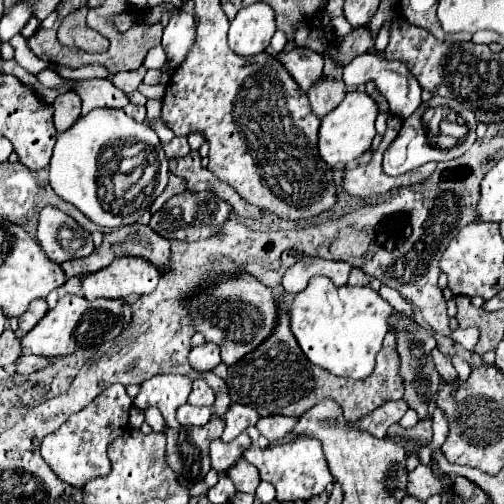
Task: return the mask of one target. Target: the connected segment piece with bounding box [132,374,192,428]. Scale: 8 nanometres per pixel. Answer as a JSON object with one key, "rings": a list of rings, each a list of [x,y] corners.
{"rings":[[[170,374],[154,376],[140,386],[140,392],[134,398],[132,406],[142,412],[150,406],[156,406],[160,408],[168,428],[178,428],[180,422],[176,420],[176,410],[182,404],[186,404],[190,388],[192,380],[188,376],[170,376]]]}

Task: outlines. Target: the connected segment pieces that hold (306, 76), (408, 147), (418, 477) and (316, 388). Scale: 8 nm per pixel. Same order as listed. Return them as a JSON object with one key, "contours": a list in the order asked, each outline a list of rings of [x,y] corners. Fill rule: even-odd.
{"contours":[[[[294,48],[290,52],[282,52],[278,60],[304,92],[318,80],[318,76],[322,76],[324,60],[310,48]]],[[[432,96],[430,102],[420,104],[420,108],[418,108],[418,112],[416,112],[414,116],[418,118],[418,122],[414,122],[414,118],[404,120],[404,126],[402,126],[400,134],[398,134],[396,140],[388,146],[388,150],[384,152],[384,172],[386,172],[388,176],[400,176],[400,174],[410,172],[412,168],[418,168],[418,166],[422,166],[422,164],[426,164],[426,162],[442,162],[442,160],[458,158],[458,156],[462,156],[462,154],[474,144],[474,140],[476,140],[476,118],[474,118],[474,112],[468,110],[468,108],[464,108],[460,102],[456,102],[456,100],[452,100],[452,98]],[[434,106],[448,106],[448,108],[452,108],[458,116],[462,116],[462,120],[464,120],[466,126],[468,126],[468,134],[466,134],[454,148],[450,148],[450,150],[442,150],[442,148],[438,148],[436,144],[430,144],[428,132],[426,132],[426,128],[422,128],[422,114],[424,114],[424,110],[426,110],[426,108],[434,108]]],[[[420,464],[416,470],[412,470],[408,474],[406,492],[408,492],[408,496],[414,496],[414,498],[418,498],[418,500],[424,502],[424,500],[428,500],[434,494],[444,492],[448,486],[450,486],[450,478],[448,476],[438,478],[438,476],[432,474],[430,466]]],[[[282,310],[278,316],[278,328],[274,330],[274,336],[270,336],[270,340],[266,340],[262,346],[250,352],[246,360],[240,360],[238,364],[228,368],[226,386],[230,388],[230,396],[234,396],[234,402],[256,408],[260,416],[302,416],[320,400],[332,398],[338,400],[338,404],[342,404],[346,420],[356,422],[380,408],[382,404],[402,398],[402,378],[398,376],[394,332],[388,332],[388,336],[384,338],[376,370],[366,380],[350,380],[334,376],[306,360],[306,356],[298,348],[294,334],[290,332],[288,314]]]]}

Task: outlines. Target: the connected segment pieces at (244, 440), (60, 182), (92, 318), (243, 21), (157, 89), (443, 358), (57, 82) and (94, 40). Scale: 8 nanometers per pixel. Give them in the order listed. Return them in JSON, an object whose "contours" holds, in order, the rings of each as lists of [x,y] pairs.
{"contours":[[[[242,432],[242,436],[238,436],[236,440],[232,440],[230,444],[222,442],[222,440],[214,440],[214,444],[210,444],[210,462],[212,468],[218,474],[226,474],[242,456],[242,452],[250,448],[250,438],[246,432]]],[[[96,108],[84,116],[78,118],[78,122],[68,128],[66,132],[62,132],[56,140],[56,146],[54,146],[54,154],[52,154],[52,160],[50,160],[50,186],[52,190],[56,192],[56,196],[60,196],[62,200],[74,204],[80,212],[84,212],[94,224],[102,226],[102,228],[118,228],[131,224],[137,221],[139,217],[133,217],[130,215],[112,214],[112,212],[106,212],[100,204],[100,198],[98,198],[98,184],[96,184],[96,170],[98,170],[98,156],[102,152],[102,148],[106,146],[112,146],[114,142],[120,142],[120,140],[134,140],[134,142],[144,142],[152,148],[156,148],[158,152],[159,170],[157,173],[157,180],[152,192],[152,197],[148,196],[145,200],[145,210],[148,210],[153,201],[158,198],[158,194],[166,188],[168,184],[168,158],[162,150],[162,144],[158,140],[156,133],[148,126],[148,124],[138,124],[136,120],[128,118],[124,114],[124,110],[112,110],[112,108]]],[[[66,294],[58,300],[58,304],[46,312],[46,316],[22,338],[22,350],[44,356],[44,358],[62,358],[80,348],[100,346],[106,340],[112,340],[122,332],[124,318],[124,302],[122,300],[84,300],[82,296]]],[[[256,2],[242,8],[230,22],[228,44],[238,56],[256,56],[266,52],[276,32],[274,10],[268,4]]],[[[142,83],[137,90],[147,99],[161,100],[164,97],[166,86],[163,84],[146,85]]],[[[437,348],[432,350],[431,354],[434,365],[440,376],[442,376],[444,380],[452,380],[452,386],[456,388],[458,374],[452,366],[451,360],[446,355],[442,354]]],[[[44,70],[44,72],[40,72],[38,74],[38,80],[44,84],[44,86],[62,86],[62,84],[68,84],[68,80],[64,80],[64,78],[60,78],[54,70]]],[[[82,7],[66,16],[58,29],[57,38],[65,46],[76,47],[86,52],[104,52],[109,41],[95,30],[86,26],[89,7]]]]}

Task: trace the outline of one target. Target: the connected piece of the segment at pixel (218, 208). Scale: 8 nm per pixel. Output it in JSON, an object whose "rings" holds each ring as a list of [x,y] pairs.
{"rings":[[[182,192],[172,196],[152,218],[150,228],[158,232],[166,240],[202,240],[206,236],[214,236],[218,228],[226,222],[230,216],[232,206],[226,204],[222,198],[214,196],[214,192]]]}

